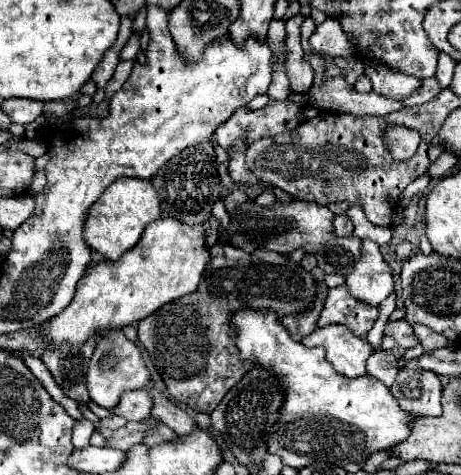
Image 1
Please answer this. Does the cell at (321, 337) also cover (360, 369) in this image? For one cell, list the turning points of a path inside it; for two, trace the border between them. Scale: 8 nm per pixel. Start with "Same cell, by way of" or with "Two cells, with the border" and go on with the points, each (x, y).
Same cell, by way of (329, 335)

